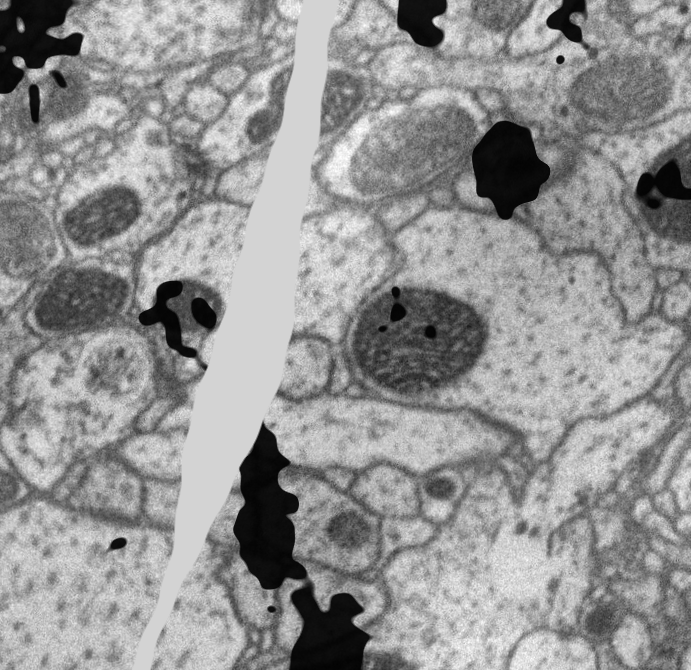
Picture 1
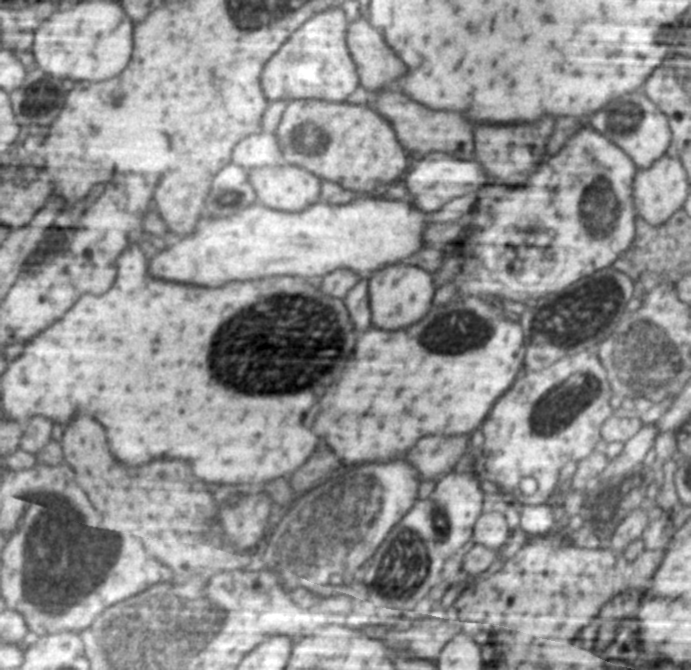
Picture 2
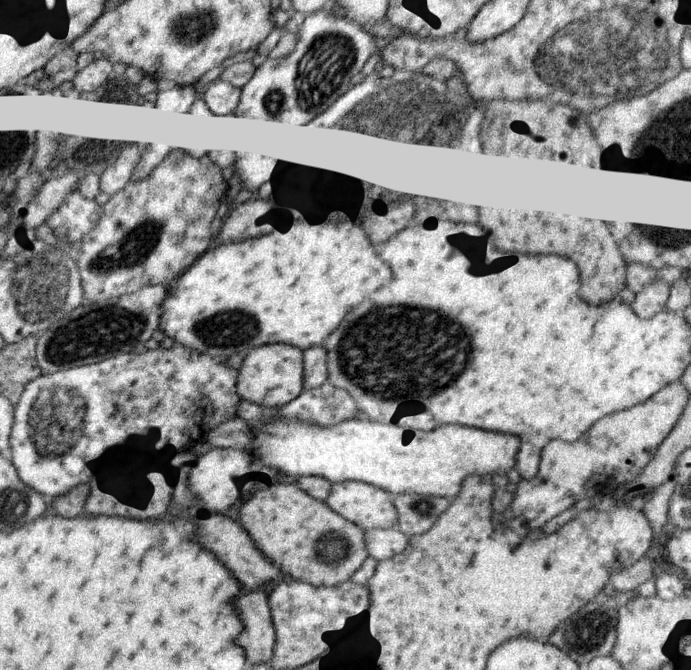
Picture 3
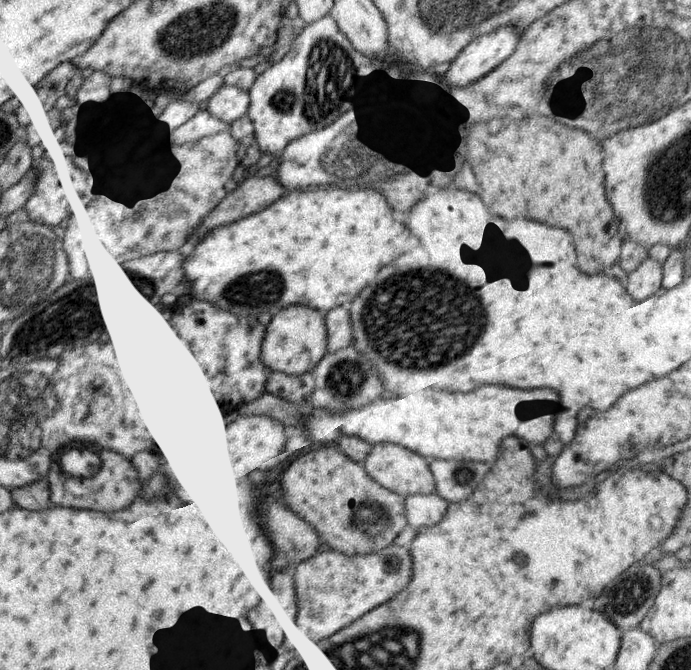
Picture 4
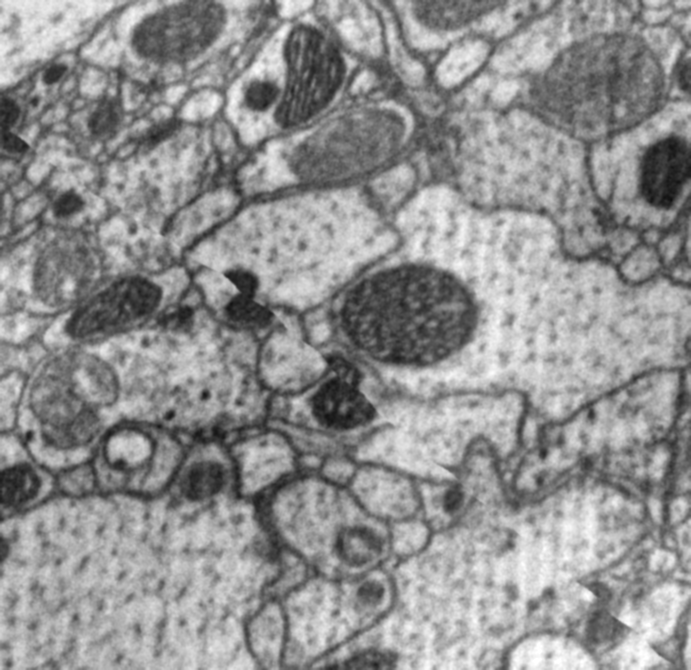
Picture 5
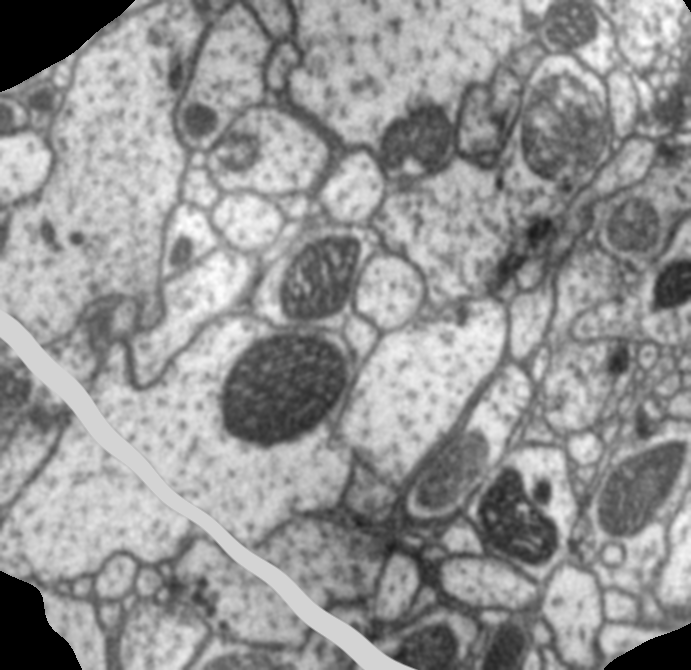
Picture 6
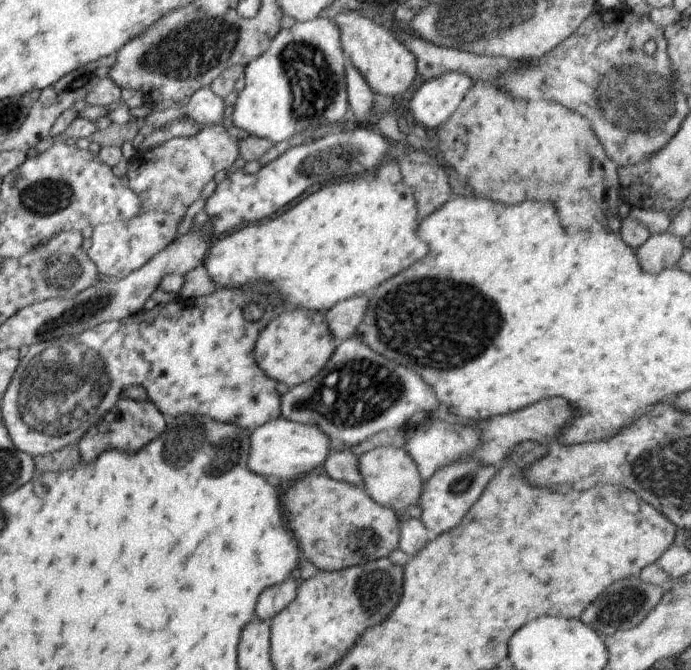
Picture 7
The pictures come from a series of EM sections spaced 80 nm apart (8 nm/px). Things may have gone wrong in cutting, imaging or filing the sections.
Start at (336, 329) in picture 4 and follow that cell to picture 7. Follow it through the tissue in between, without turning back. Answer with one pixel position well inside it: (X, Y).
(343, 318)

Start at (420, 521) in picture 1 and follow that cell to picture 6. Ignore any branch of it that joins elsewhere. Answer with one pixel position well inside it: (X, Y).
(198, 188)

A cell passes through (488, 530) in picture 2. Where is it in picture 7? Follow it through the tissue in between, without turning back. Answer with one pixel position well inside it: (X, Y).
(205, 107)

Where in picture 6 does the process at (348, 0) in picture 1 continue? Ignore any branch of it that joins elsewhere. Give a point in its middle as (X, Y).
(570, 605)

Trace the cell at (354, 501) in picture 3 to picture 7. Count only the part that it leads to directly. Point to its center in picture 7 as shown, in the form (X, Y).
(391, 476)

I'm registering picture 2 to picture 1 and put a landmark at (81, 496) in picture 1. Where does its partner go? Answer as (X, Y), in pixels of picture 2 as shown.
(539, 121)

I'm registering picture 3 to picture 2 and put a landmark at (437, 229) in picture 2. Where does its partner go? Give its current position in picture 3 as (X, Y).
(218, 434)

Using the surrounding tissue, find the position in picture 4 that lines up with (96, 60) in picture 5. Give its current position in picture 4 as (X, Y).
(103, 69)

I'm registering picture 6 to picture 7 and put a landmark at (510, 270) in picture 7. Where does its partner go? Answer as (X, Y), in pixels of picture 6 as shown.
(244, 476)

